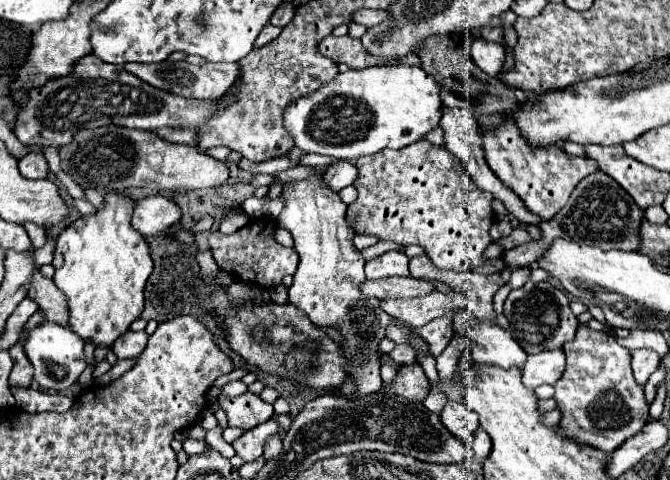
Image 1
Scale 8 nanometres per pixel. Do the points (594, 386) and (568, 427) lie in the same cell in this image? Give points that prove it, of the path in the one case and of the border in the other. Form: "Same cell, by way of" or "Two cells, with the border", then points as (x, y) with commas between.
Same cell, by way of (582, 404), (569, 410)

